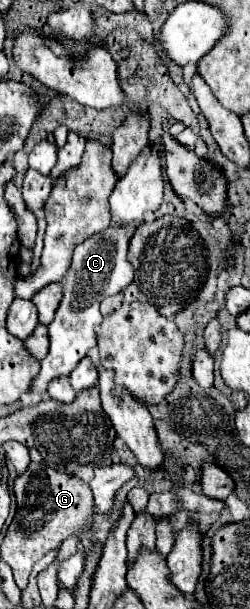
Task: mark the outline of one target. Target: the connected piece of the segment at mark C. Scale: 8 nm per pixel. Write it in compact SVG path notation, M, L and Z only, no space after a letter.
M117 224L109 226L103 232L97 232L95 236L89 236L83 244L75 248L71 266L63 280L63 300L55 310L53 322L49 324L49 354L41 360L41 372L35 378L31 392L43 392L55 376L71 374L77 362L87 356L87 352L95 346L95 328L103 320L99 312L101 300L121 294L133 278L133 268L127 260L131 234L133 232L129 232L129 226Z

